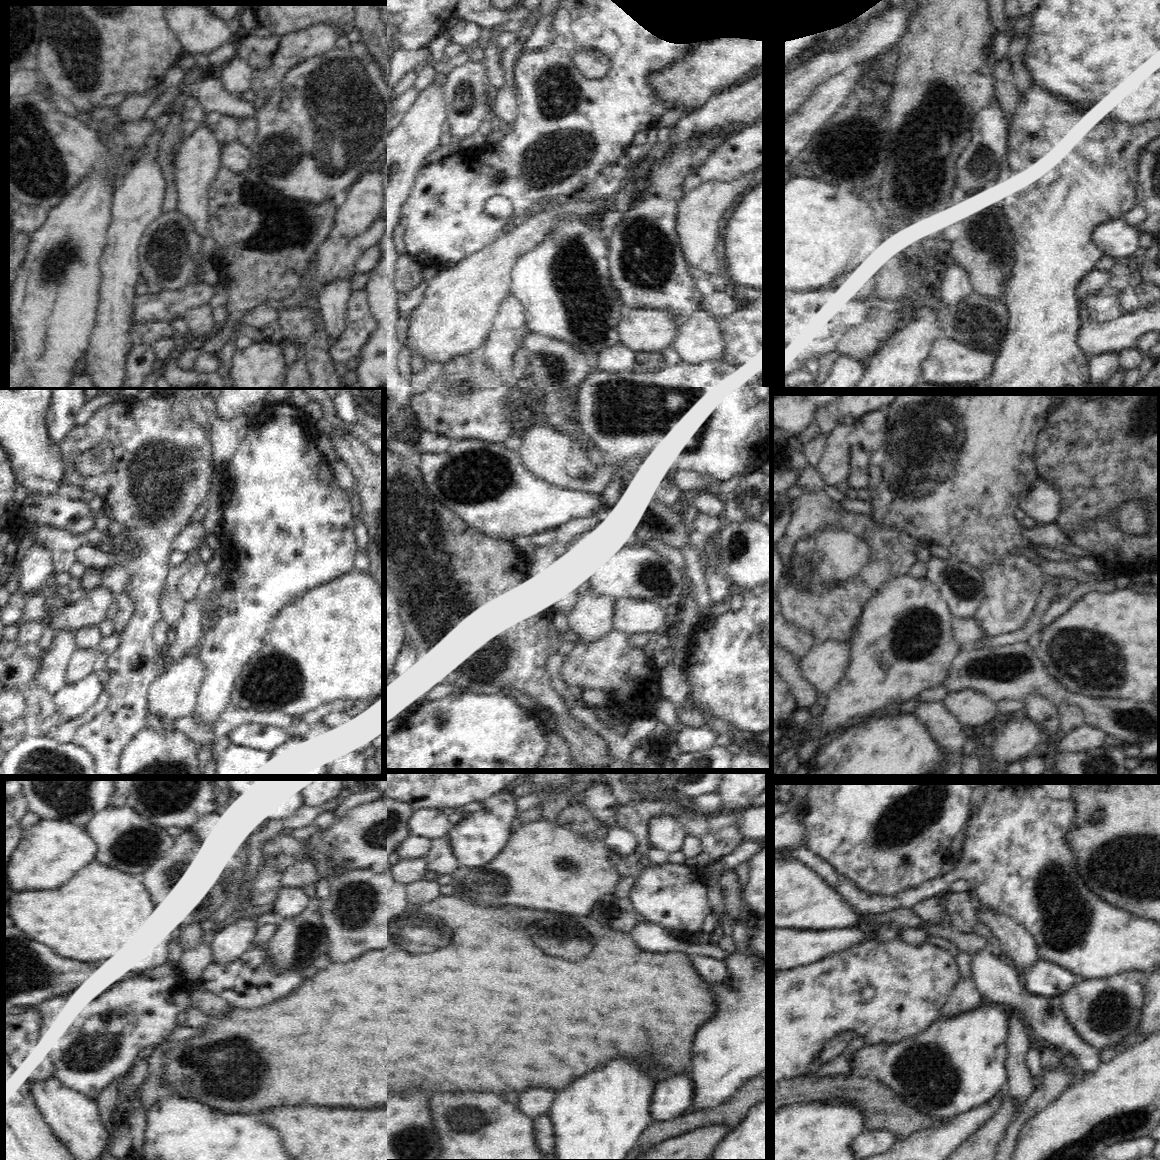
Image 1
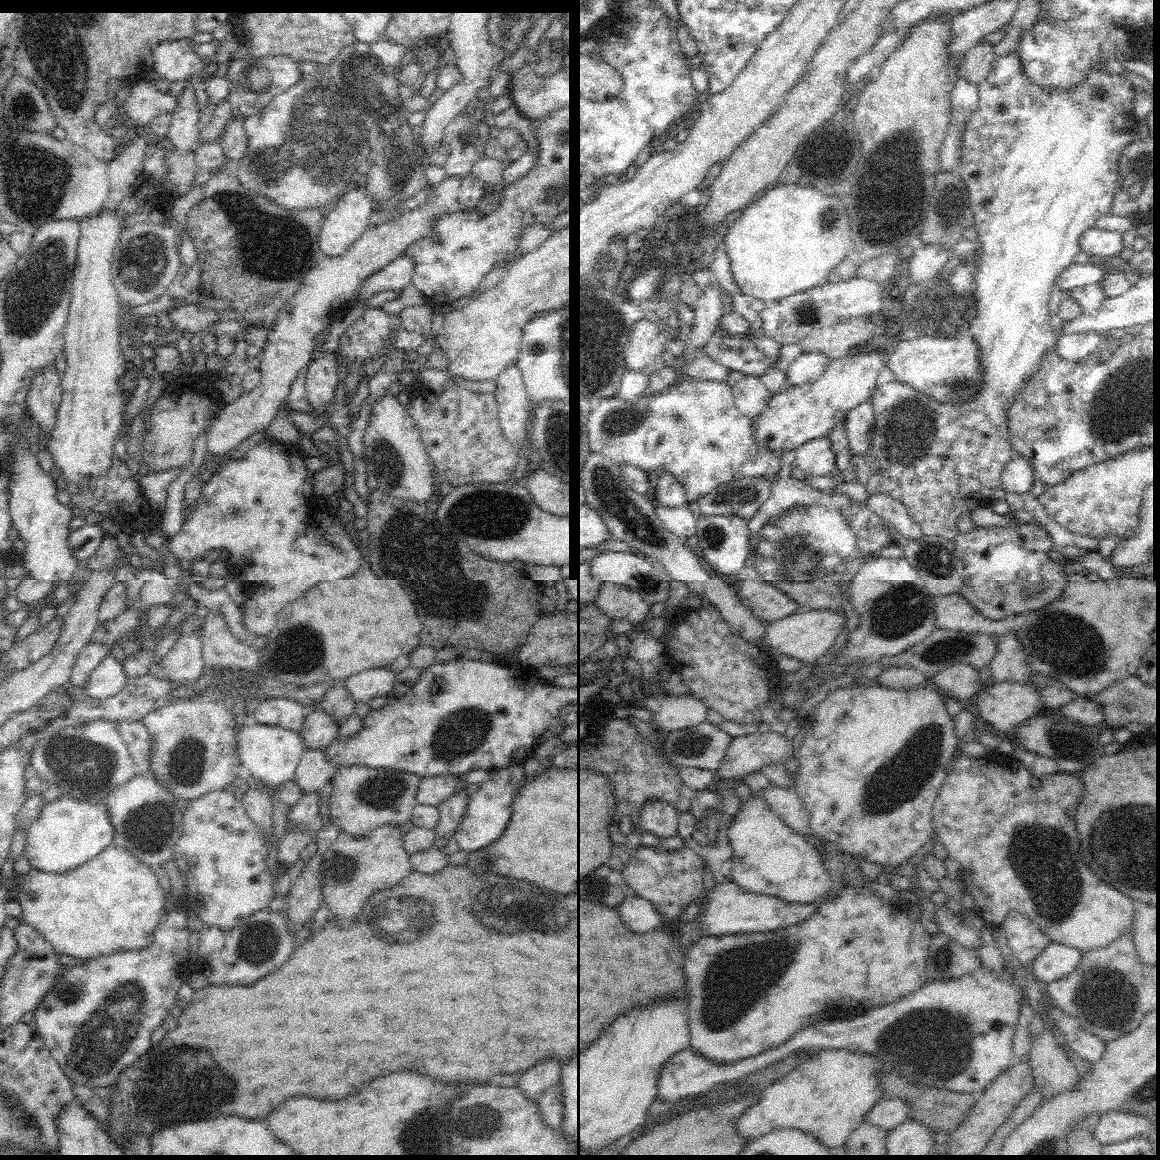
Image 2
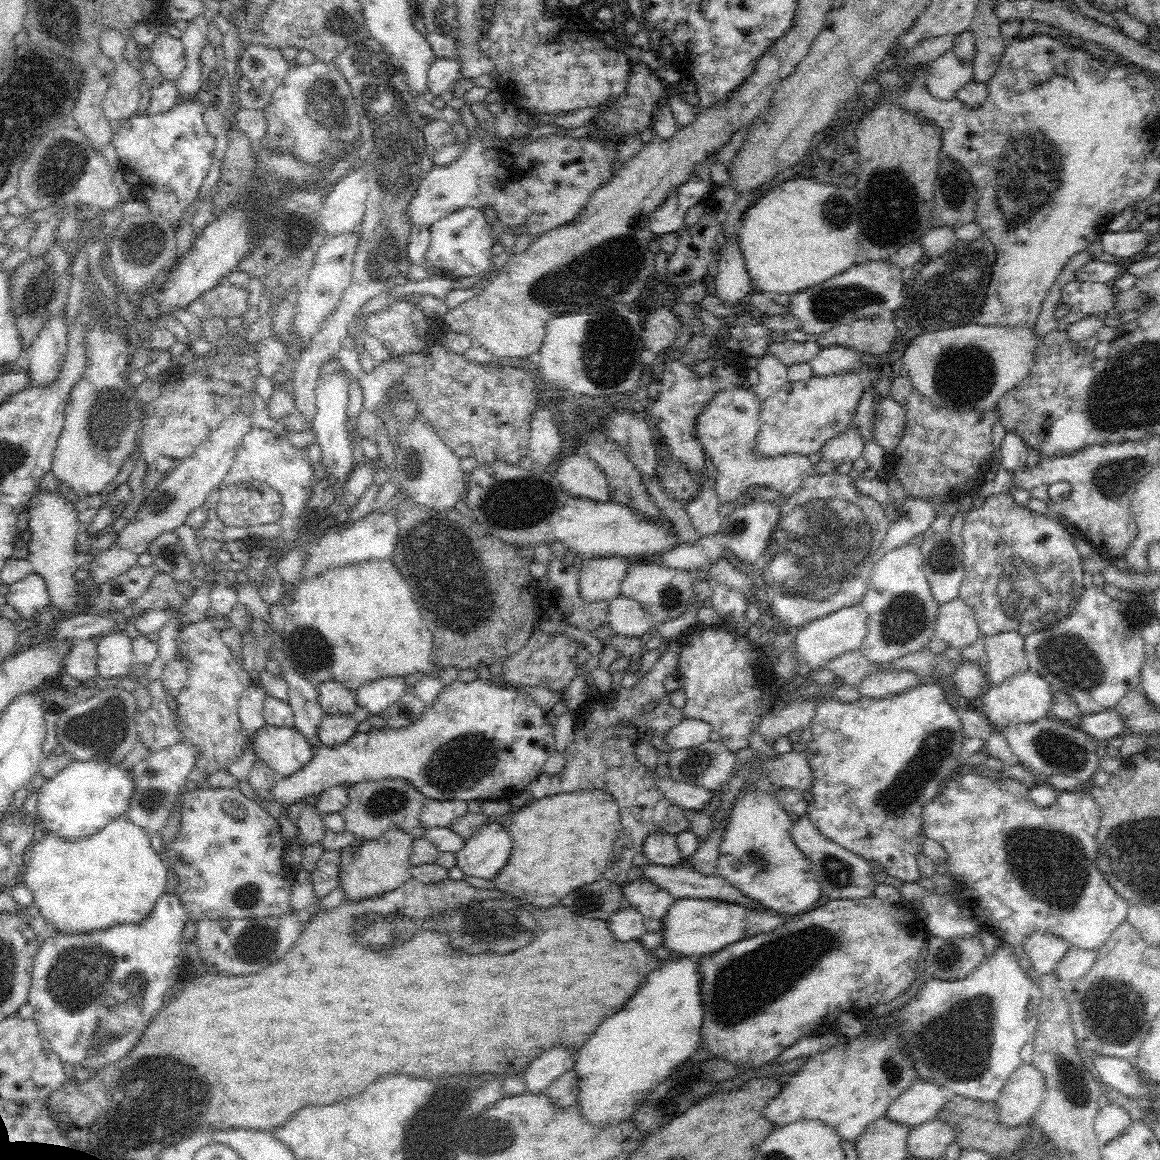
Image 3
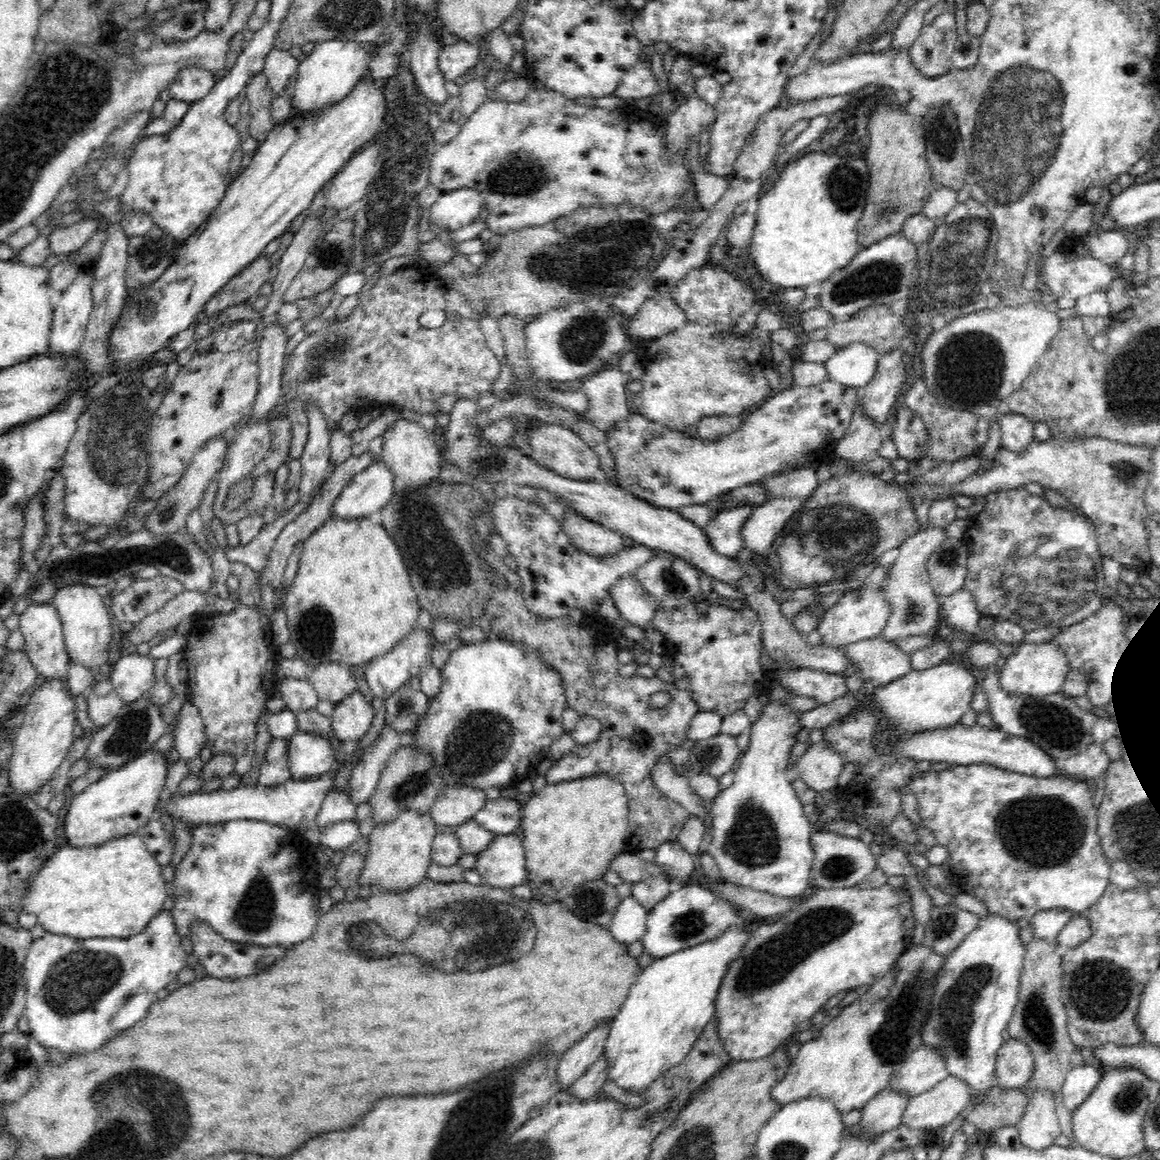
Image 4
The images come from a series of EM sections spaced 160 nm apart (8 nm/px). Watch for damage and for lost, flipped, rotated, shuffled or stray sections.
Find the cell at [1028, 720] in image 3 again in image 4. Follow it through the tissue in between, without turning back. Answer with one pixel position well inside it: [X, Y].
[1040, 670]

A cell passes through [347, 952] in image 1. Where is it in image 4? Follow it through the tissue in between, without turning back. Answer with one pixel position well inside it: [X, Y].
[399, 856]

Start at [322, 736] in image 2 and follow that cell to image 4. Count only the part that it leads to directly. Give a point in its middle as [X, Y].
[352, 719]

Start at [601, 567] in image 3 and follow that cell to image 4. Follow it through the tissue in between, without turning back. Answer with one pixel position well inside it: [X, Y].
[589, 538]

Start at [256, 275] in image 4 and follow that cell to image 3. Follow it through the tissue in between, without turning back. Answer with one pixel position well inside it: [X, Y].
[227, 301]

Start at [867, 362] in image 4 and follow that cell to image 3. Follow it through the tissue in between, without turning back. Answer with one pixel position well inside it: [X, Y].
[832, 361]

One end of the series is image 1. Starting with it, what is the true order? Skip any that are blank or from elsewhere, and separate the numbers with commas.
1, 2, 3, 4

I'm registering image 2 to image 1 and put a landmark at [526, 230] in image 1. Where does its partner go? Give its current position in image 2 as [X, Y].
[530, 269]

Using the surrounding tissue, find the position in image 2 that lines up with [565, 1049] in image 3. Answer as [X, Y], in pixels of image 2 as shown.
[567, 1041]

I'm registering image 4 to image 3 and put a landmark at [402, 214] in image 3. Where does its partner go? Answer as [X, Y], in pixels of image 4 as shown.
[406, 190]

